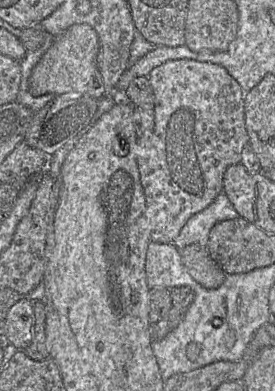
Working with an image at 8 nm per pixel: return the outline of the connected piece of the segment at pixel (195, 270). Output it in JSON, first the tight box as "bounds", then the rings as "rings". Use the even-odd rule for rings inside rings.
{"bounds":[181,245,226,289],"rings":[[[187,245],[181,250],[181,258],[191,277],[203,287],[215,289],[224,282],[226,273],[212,259],[206,246]]]}

